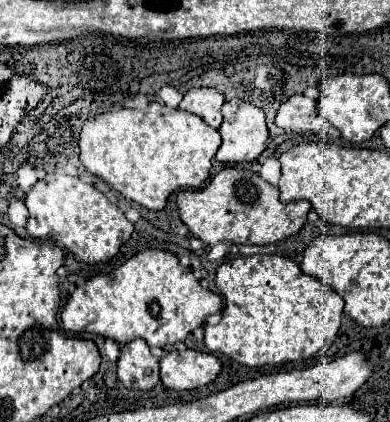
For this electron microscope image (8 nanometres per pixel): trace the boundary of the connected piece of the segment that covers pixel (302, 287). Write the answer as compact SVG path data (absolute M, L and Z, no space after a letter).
M251 255L225 261L215 273L215 285L225 301L225 307L221 321L215 327L205 329L205 347L211 353L225 353L241 365L261 367L307 359L317 351L331 347L341 327L343 299L321 281L317 281L317 277L305 275L301 267L287 257Z

